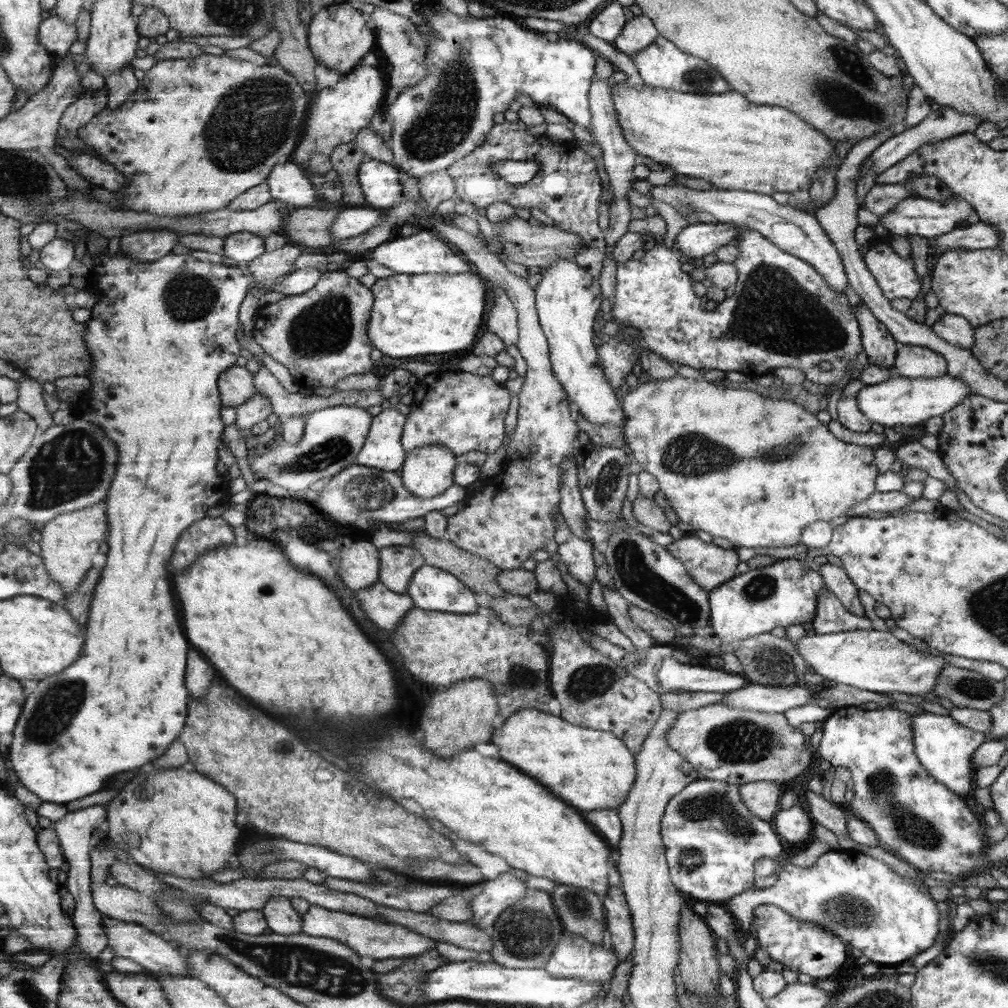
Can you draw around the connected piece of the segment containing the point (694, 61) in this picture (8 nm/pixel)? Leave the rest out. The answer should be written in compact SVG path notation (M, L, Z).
M660 36L657 42L658 44L652 44L632 58L646 85L654 86L654 88L668 88L676 92L698 92L698 94L722 94L730 90L726 80L708 62L682 52L665 37Z

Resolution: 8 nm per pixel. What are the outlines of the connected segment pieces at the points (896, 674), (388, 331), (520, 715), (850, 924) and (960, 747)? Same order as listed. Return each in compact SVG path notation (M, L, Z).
M850 630L848 632L836 632L836 634L806 634L797 642L792 642L795 648L804 658L805 664L810 665L810 670L820 674L827 679L828 683L847 684L860 688L860 690L869 690L870 692L903 692L904 694L920 695L926 692L932 692L937 686L938 676L942 668L947 663L943 655L934 655L924 650L918 650L916 647L900 641L888 630Z
M471 271L455 275L394 274L370 287L374 302L370 340L392 358L458 352L476 343L484 316L484 282Z
M522 708L505 718L505 723L497 728L490 743L498 747L501 760L522 768L522 772L526 772L526 776L534 776L534 780L542 780L550 792L556 792L563 801L570 802L574 808L584 813L604 808L617 809L626 802L637 780L637 759L620 737L610 732L570 724L557 714L535 708Z
M841 849L838 852L829 850L816 860L814 866L808 868L800 868L788 862L779 872L778 880L773 886L766 889L754 886L729 899L725 908L732 913L743 941L753 910L761 904L776 905L801 921L820 923L830 933L838 936L848 948L862 951L866 958L878 966L899 966L906 961L912 962L916 956L930 948L936 942L934 938L938 936L938 908L930 894L923 893L912 880L894 871L885 861L854 849Z
M931 712L914 714L913 716L913 742L916 746L918 760L928 769L937 781L941 781L946 788L953 789L972 807L975 805L973 799L974 772L972 767L972 754L978 746L985 742L982 732L966 728L956 722L950 715L938 715Z

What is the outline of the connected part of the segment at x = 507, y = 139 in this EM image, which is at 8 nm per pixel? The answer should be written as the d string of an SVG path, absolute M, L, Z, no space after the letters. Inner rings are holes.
M505 120L502 124L495 124L480 147L450 166L447 173L455 182L455 194L461 196L463 201L472 202L476 209L486 209L492 203L501 202L514 208L540 208L554 222L556 228L576 232L585 241L586 247L582 247L573 260L587 269L594 279L599 279L605 270L603 262L606 244L604 234L594 232L594 222L598 220L602 204L602 178L598 175L596 162L592 160L592 156L580 150L580 147L568 152L556 150L554 144L544 138L544 134L531 135L526 127L528 128L520 120ZM502 160L534 160L540 164L540 172L526 184L510 184L492 169L496 162Z

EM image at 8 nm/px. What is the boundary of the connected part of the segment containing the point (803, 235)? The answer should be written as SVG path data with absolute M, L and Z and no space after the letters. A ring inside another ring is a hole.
M652 184L648 196L666 202L675 208L678 208L678 205L686 205L686 207L692 207L698 211L709 212L719 223L744 226L761 232L775 245L778 245L778 248L785 249L786 253L792 253L793 256L800 257L801 260L814 266L829 282L830 288L844 292L849 284L838 248L828 238L824 228L820 226L820 222L812 212L800 211L796 207L779 204L770 195L715 187L710 190L697 190L681 186L681 184L678 186Z

